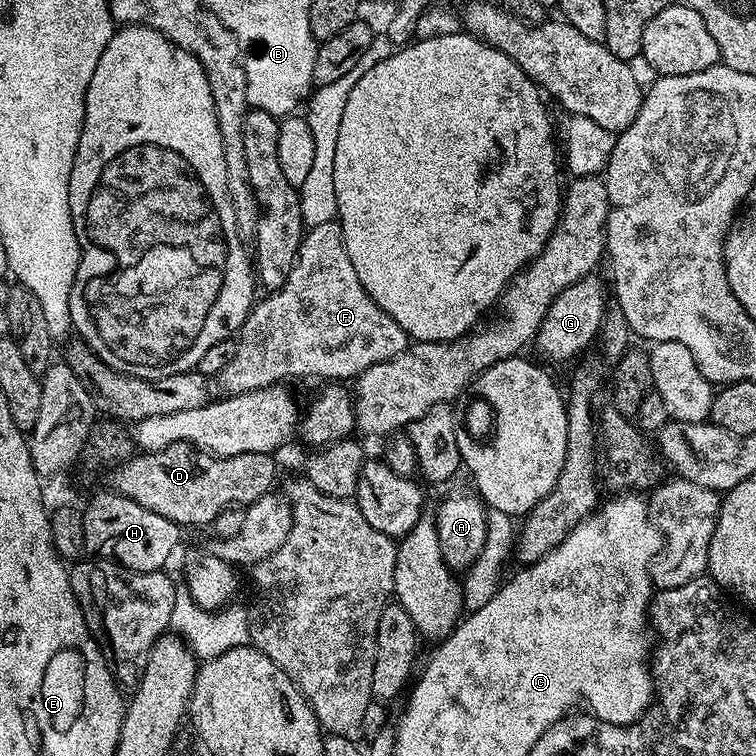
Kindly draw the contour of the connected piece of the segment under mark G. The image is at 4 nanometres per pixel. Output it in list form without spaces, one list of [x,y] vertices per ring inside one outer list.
[[[596,274],[583,276],[552,299],[550,310],[546,310],[546,318],[542,318],[542,326],[534,341],[534,349],[541,356],[541,361],[553,360],[560,364],[563,360],[572,360],[591,340],[593,343],[599,337],[606,303],[604,284],[598,277]]]

